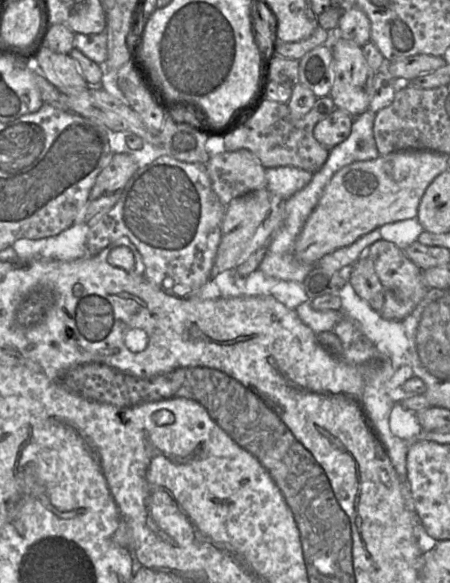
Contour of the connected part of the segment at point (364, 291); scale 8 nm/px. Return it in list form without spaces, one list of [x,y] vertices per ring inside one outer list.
[[[362,256],[352,265],[349,285],[376,312],[382,309],[384,304],[383,286],[375,272],[373,262],[368,257]]]

